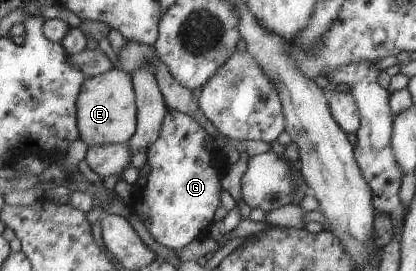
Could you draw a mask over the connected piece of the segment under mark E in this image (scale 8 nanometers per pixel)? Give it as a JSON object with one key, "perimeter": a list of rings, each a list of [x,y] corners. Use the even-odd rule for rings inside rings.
{"perimeter":[[[111,69],[86,78],[76,99],[76,127],[79,140],[86,146],[127,143],[134,134],[136,124],[136,97],[129,73]]]}

